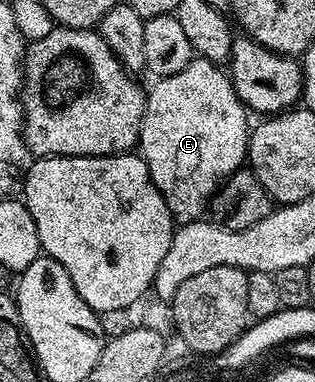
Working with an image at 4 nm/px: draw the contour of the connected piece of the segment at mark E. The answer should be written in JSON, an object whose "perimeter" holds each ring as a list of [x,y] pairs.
{"perimeter":[[[195,56],[184,71],[159,77],[153,83],[155,85],[149,86],[146,95],[137,148],[140,156],[146,160],[152,183],[156,183],[160,195],[164,195],[164,203],[168,203],[171,215],[179,222],[189,222],[201,218],[219,185],[237,169],[243,168],[248,157],[252,125],[246,122],[248,110],[236,95],[227,70],[215,62]]]}

